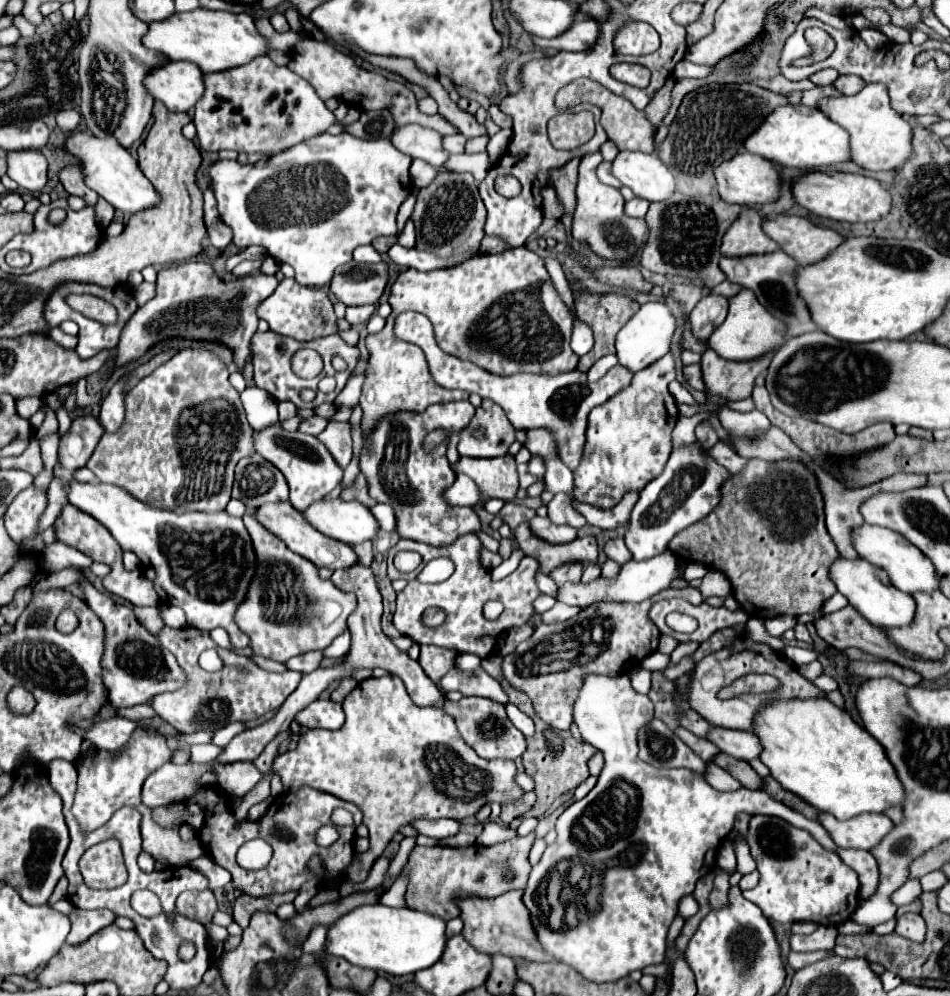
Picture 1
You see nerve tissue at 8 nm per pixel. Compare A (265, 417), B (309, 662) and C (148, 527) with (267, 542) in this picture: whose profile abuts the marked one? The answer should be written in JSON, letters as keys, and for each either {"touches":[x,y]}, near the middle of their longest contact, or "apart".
{"A":"apart","B":{"touches":[303,653]},"C":{"touches":[250,583]}}

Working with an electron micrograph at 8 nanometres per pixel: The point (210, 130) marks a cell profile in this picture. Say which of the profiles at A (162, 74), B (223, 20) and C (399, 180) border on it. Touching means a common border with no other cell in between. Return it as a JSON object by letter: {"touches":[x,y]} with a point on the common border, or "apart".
{"A":{"touches":[203,91]},"B":{"touches":[236,66]},"C":{"touches":[294,146]}}

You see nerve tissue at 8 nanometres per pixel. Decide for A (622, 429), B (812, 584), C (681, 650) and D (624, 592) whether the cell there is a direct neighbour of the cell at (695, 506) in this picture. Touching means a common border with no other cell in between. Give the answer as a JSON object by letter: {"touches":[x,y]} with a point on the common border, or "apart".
{"A":{"touches":[660,472]},"B":{"touches":[705,517]},"C":"apart","D":{"touches":[650,556]}}

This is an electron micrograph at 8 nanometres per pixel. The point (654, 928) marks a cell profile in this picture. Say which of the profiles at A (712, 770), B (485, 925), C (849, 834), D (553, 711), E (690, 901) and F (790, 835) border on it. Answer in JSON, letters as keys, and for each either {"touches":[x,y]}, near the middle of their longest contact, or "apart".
{"A":{"touches":[716,788]},"B":{"touches":[534,929]},"C":{"touches":[838,844]},"D":{"touches":[582,686]},"E":{"touches":[679,901]},"F":{"touches":[819,844]}}

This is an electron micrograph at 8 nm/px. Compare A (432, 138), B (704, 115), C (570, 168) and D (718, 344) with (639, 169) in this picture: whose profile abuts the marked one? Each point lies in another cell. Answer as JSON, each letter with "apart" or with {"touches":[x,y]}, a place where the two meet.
{"A":"apart","B":{"touches":[672,173]},"C":"apart","D":"apart"}

